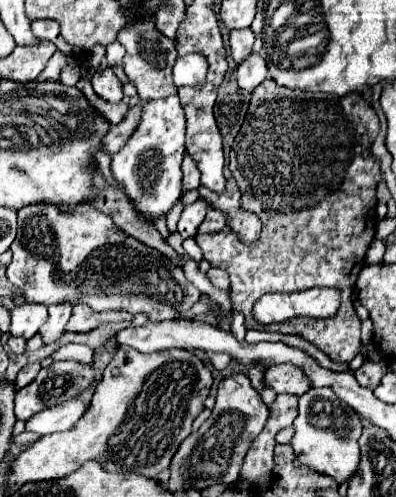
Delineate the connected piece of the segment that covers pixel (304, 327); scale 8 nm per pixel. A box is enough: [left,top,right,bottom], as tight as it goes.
[196,80,380,362]

